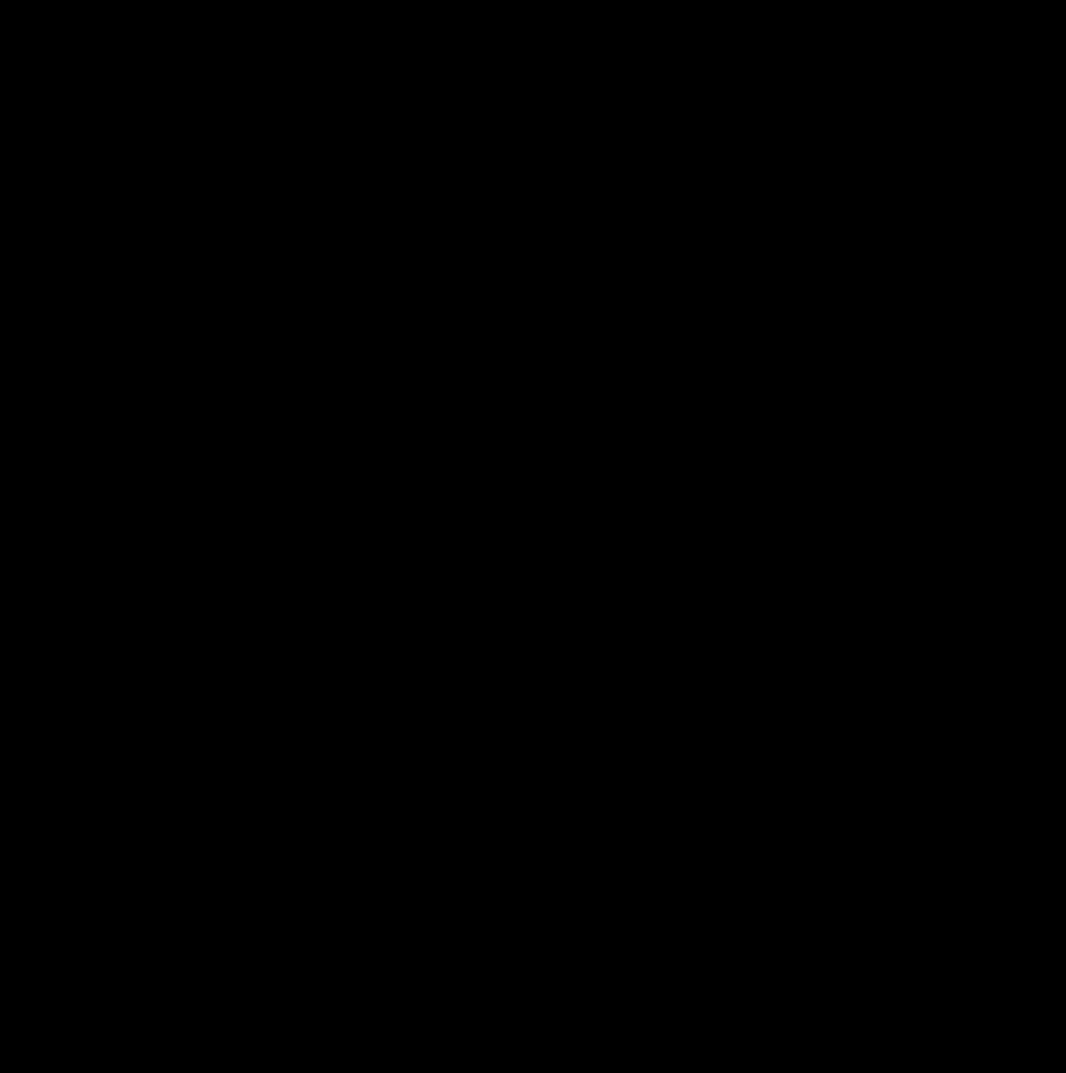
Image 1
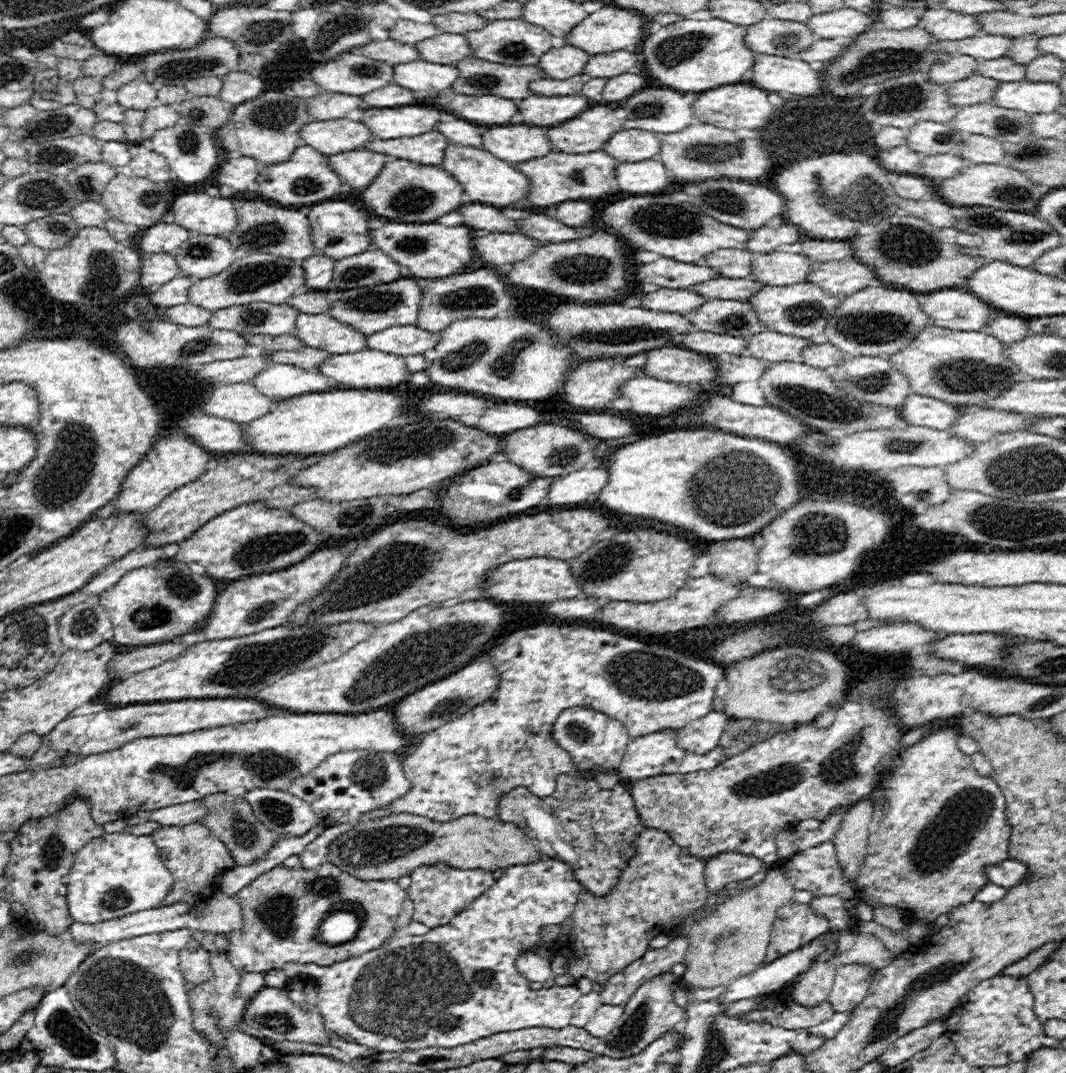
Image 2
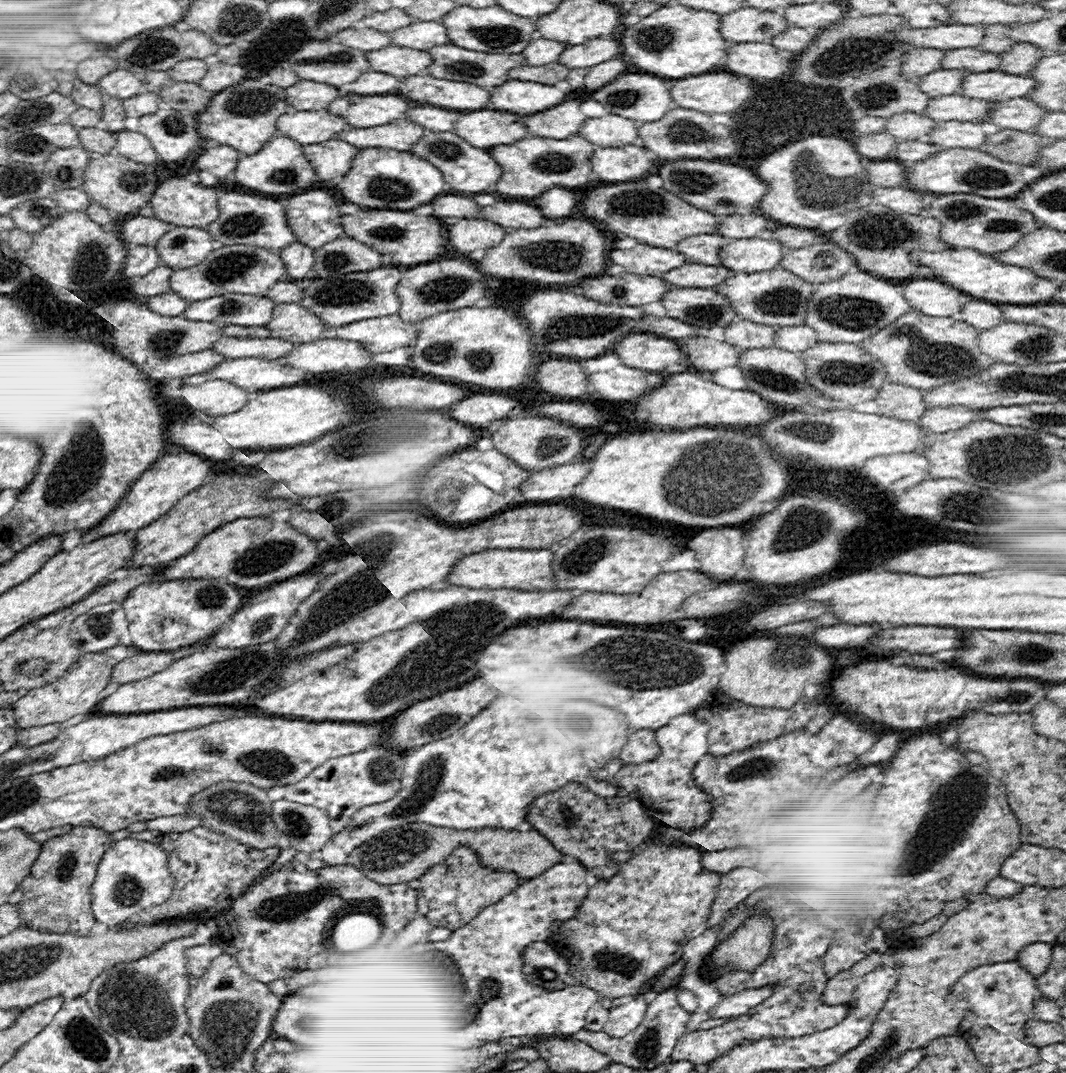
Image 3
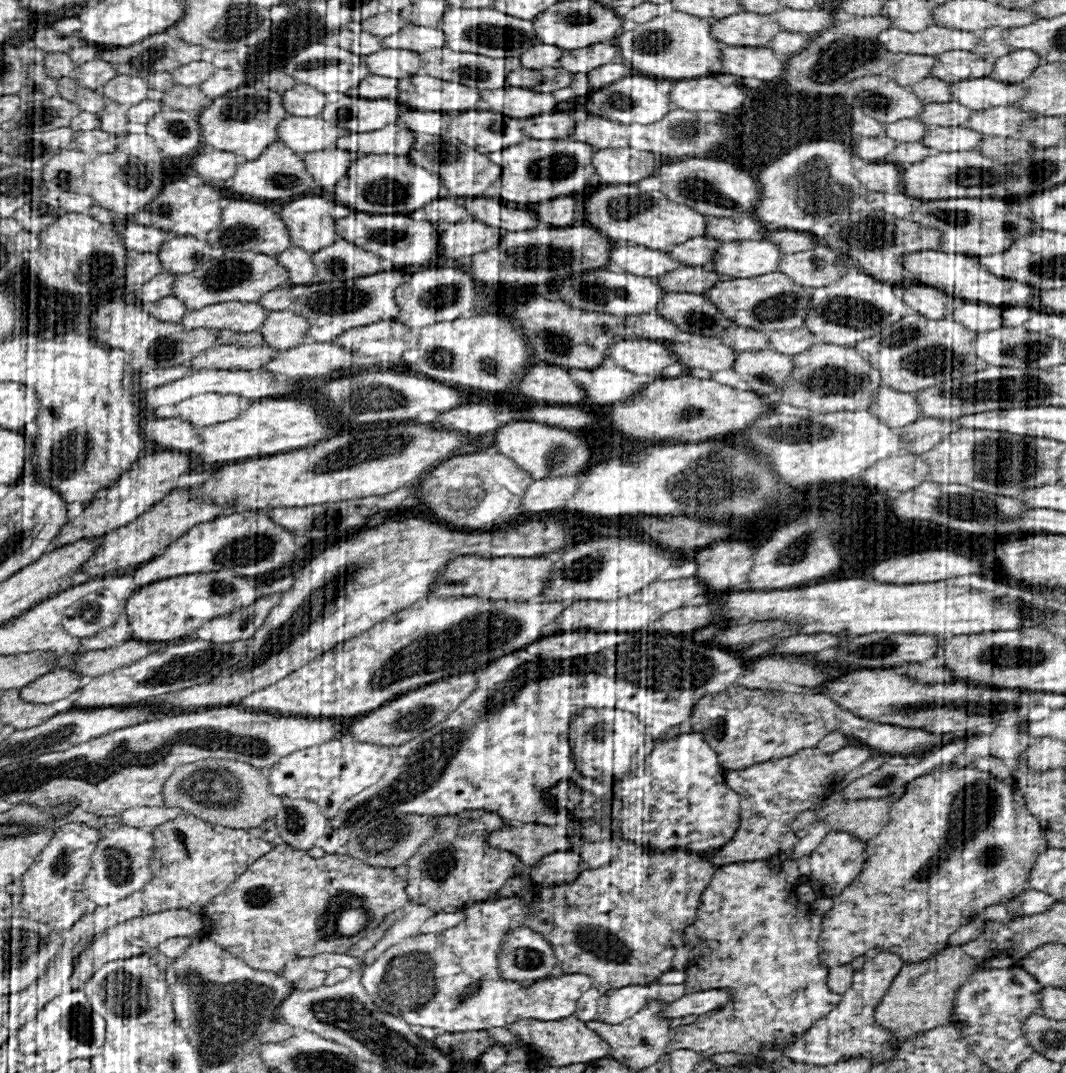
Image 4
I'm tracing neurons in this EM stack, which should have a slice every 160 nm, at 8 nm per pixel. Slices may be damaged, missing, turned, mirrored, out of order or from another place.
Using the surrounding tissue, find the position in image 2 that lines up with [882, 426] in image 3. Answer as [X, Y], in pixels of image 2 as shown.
[892, 434]

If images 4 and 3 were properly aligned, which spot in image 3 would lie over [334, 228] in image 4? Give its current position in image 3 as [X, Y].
[324, 220]

